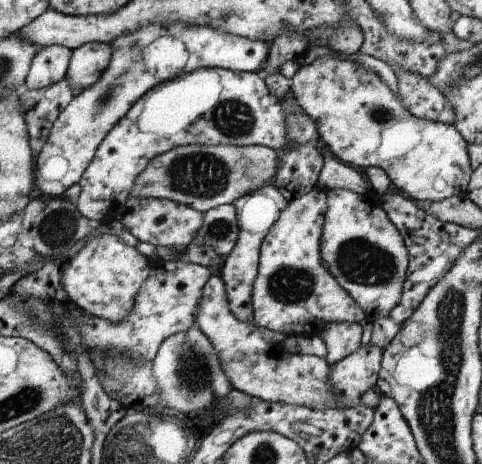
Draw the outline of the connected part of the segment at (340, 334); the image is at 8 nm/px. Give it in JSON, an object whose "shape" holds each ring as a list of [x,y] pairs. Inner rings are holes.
{"shape":[[[332,323],[320,328],[319,334],[327,343],[329,352],[327,363],[334,365],[346,357],[358,352],[362,343],[362,324],[358,323]]]}

